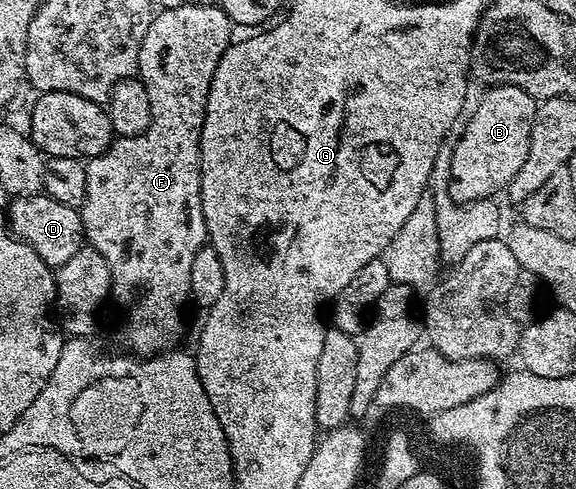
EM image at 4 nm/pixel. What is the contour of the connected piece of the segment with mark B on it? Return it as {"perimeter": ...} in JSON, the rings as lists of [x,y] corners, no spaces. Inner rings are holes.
{"perimeter":[[[504,85],[492,87],[484,93],[484,99],[477,106],[476,113],[465,120],[462,136],[453,140],[451,153],[451,176],[448,177],[448,193],[452,201],[458,204],[478,202],[481,199],[495,198],[496,193],[505,192],[506,186],[516,177],[520,165],[528,157],[528,141],[532,141],[532,121],[538,112],[538,103],[524,89]]]}

